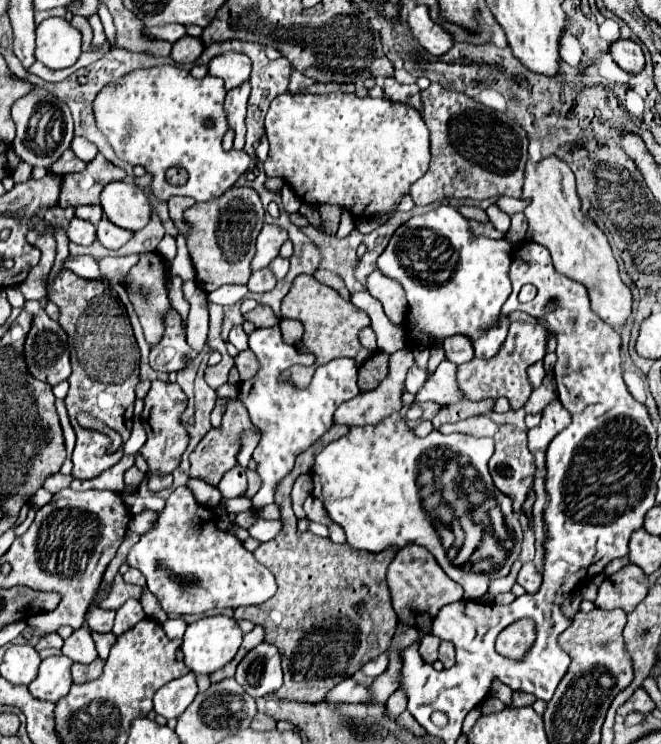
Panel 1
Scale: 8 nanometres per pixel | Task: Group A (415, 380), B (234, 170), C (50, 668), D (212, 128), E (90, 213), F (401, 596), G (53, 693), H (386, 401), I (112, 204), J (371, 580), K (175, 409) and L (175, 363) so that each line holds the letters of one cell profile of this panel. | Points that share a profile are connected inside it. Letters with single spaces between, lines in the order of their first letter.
A
B D
C G
E
F
H
I
J
K
L

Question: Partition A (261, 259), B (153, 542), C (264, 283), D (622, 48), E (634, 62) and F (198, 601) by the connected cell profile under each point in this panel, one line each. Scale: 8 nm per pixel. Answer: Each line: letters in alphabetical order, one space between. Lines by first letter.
A
B F
C
D E

